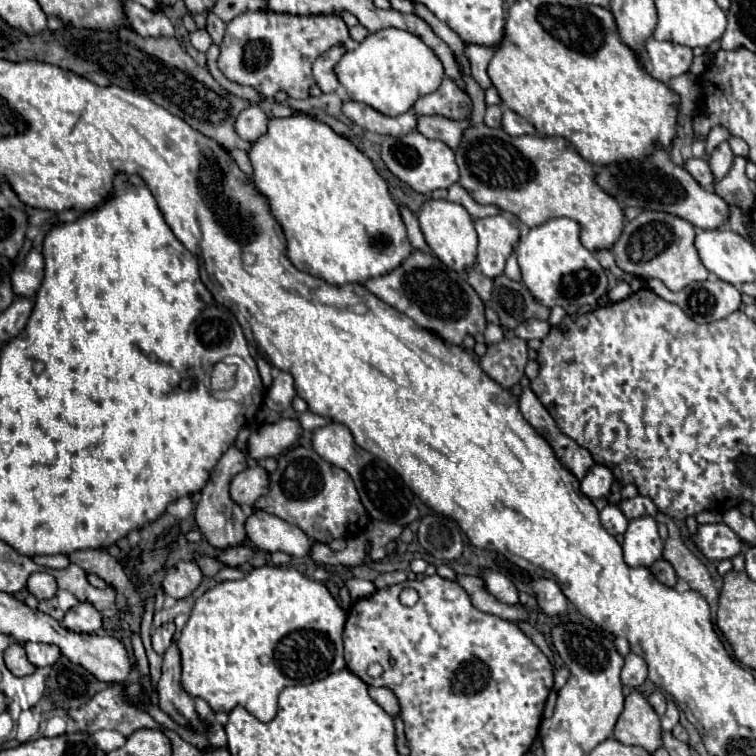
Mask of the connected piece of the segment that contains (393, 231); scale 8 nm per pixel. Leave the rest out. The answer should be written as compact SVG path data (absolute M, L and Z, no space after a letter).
M308 115L270 119L268 133L252 145L250 161L254 167L254 183L268 197L270 209L284 229L288 259L296 269L342 287L386 275L412 253L412 245L406 239L406 227L386 181L376 173L366 155L348 139L336 135L328 125Z

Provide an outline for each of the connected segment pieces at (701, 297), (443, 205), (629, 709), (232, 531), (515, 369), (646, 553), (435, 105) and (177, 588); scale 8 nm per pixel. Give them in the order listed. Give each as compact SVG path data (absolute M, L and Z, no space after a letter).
M710 275L706 281L700 283L690 283L676 293L666 289L666 285L662 285L662 281L658 279L648 279L646 283L656 295L670 303L676 303L686 315L690 315L698 323L724 319L730 313L738 311L742 303L740 291L734 285L718 279L716 275Z
M428 199L420 209L418 209L418 221L420 229L424 233L426 243L430 245L432 253L450 269L464 273L464 269L472 267L476 263L476 247L478 247L478 237L474 233L474 221L468 215L468 211L452 201L446 199Z
M638 691L626 697L614 737L624 745L638 745L650 753L662 747L660 717Z
M230 447L222 459L218 461L218 465L214 467L214 473L210 475L210 481L206 485L206 489L202 489L202 497L200 497L200 503L196 507L196 523L202 531L202 535L206 537L206 541L212 545L212 547L218 547L218 549L228 549L228 547L236 547L240 545L244 539L246 539L246 529L244 529L244 523L246 523L246 513L230 499L228 495L228 489L230 489L230 479L244 471L248 467L248 459L246 459L246 453L240 451L238 447Z
M518 337L502 339L500 343L488 347L486 355L480 359L480 365L496 383L510 389L524 375L524 367L528 363L526 349L526 341Z
M638 517L628 521L624 533L624 561L630 567L650 567L662 557L662 539L654 517Z
M444 77L440 87L420 97L414 103L414 111L418 115L442 115L448 119L468 119L472 115L472 101L470 95L460 89L452 79Z
M178 561L164 577L164 593L174 599L188 597L202 581L202 571L194 561Z

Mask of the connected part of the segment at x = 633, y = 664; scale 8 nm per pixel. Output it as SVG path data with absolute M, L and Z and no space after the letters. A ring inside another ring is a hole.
M628 653L624 657L624 667L622 667L622 685L626 687L640 687L646 681L646 663L642 657L638 657L636 653Z

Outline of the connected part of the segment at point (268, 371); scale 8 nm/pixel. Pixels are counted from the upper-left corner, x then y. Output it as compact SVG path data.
M258 357L256 363L258 363L258 371L260 371L260 375L262 375L262 383L264 383L266 387L270 387L270 385L272 385L272 367L270 367L270 363L264 361L262 357Z

